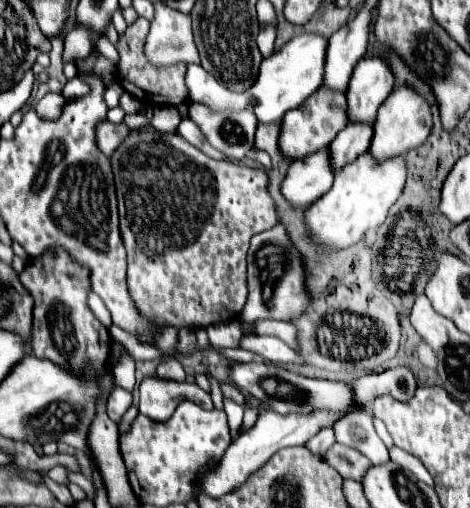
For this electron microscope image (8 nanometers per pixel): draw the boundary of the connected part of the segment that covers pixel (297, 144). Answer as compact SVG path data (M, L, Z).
M322 86L310 98L306 98L302 106L286 112L282 120L282 132L280 132L280 150L288 154L288 158L292 160L304 158L306 154L314 154L320 148L326 148L346 124L348 124L346 94Z

